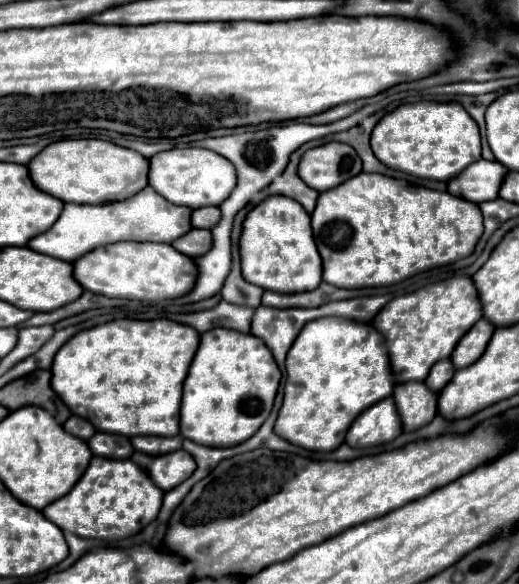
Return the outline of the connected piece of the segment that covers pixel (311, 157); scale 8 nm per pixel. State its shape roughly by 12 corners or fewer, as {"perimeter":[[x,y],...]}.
{"perimeter":[[338,141],[308,149],[300,179],[320,193],[360,171],[362,161]]}

